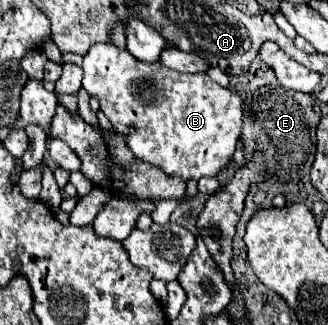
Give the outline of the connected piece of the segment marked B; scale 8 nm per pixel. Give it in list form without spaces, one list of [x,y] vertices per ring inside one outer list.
[[[112,43],[92,45],[84,55],[82,69],[82,87],[100,99],[100,109],[110,119],[114,131],[128,133],[128,127],[136,129],[136,133],[128,133],[128,147],[138,159],[152,163],[182,181],[216,177],[230,163],[242,125],[242,99],[238,93],[214,83],[204,73],[178,73],[158,61],[150,65],[140,63],[128,51],[122,51]]]

